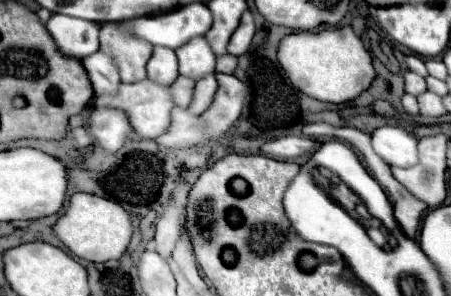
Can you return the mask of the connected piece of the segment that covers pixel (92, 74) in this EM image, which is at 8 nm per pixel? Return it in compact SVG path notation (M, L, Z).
M95 52L95 54L87 56L87 58L83 58L81 64L87 70L87 76L89 76L89 82L93 86L95 96L115 94L117 88L121 86L119 70L117 70L113 58L109 58L109 54Z

